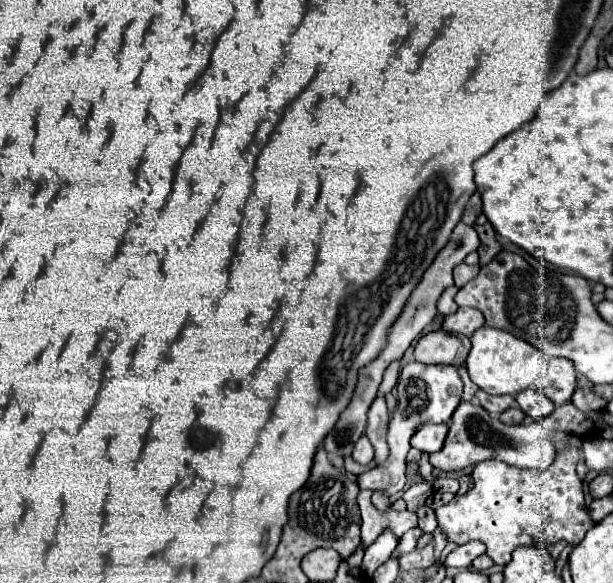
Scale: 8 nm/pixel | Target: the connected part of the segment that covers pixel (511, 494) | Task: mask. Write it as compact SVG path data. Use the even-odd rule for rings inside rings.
M559 432L555 436L555 448L563 450L557 454L555 462L547 470L523 470L517 466L509 466L501 460L485 460L479 462L471 476L473 476L473 488L459 498L453 498L449 504L437 508L437 520L439 528L445 530L449 536L449 542L455 544L467 544L471 540L479 540L487 546L487 556L493 558L495 564L507 564L511 560L511 552L519 546L543 546L543 544L553 544L559 540L569 542L571 546L577 546L585 532L593 528L593 520L585 508L585 492L583 492L583 482L579 480L575 466L579 460L579 450L569 446L571 434Z

